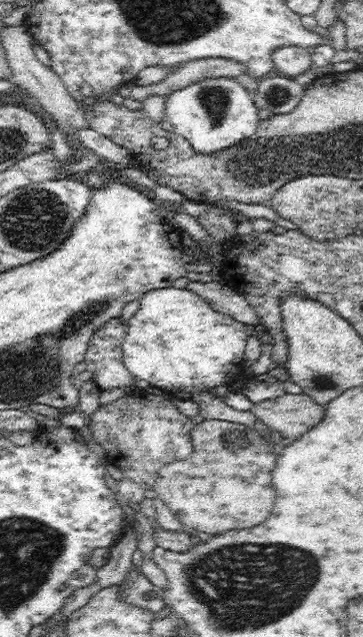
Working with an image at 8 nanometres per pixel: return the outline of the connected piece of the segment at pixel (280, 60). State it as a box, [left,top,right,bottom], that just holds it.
[271,45,313,78]

